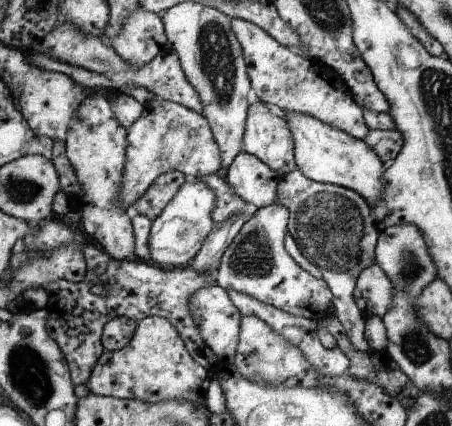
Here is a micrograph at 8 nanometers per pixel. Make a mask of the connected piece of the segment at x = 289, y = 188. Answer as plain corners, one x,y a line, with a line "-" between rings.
298,168
279,178
278,181
276,200
286,205
292,215
288,222
288,234
295,238
302,254
320,269
323,274
322,278
327,282
329,289
333,291
332,312
342,323
352,346
356,350
370,352
372,347
365,337
366,315
357,305
356,286
357,278
361,272
376,264
374,262
374,248
377,248
376,240
378,240
381,227
376,223
371,206
362,198
362,195
352,189
330,183
317,183
313,179
306,178
306,175
302,174

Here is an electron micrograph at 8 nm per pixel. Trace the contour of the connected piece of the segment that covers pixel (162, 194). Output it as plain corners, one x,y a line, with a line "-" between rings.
182,171
164,172
150,185
145,196
133,204
133,207
139,211
140,215
146,215
153,221
164,212
165,206
173,200
187,180
188,178
182,174

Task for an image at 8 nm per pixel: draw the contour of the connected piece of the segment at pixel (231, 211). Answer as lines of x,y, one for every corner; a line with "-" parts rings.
222,174
204,175
199,177
199,180
204,181
204,184
215,192
215,207
211,214
214,222
224,222
232,215
237,215
238,213
244,213
248,220
258,209
254,205
242,200
232,190
232,187
228,186

